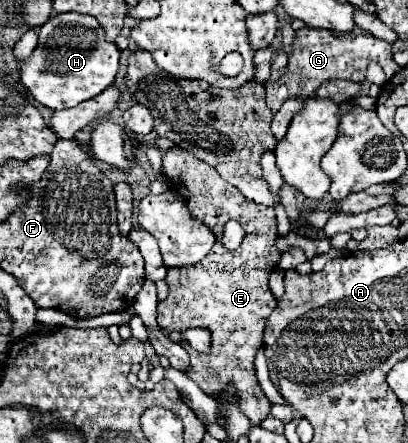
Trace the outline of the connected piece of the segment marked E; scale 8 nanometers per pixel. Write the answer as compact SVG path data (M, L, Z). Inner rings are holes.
M181 145L165 151L163 175L167 177L169 187L185 197L191 215L213 229L215 245L199 263L177 267L167 273L165 281L169 285L169 295L167 299L159 301L157 323L165 333L183 333L189 327L209 329L213 335L213 351L209 355L197 353L185 339L181 341L191 357L187 375L207 395L213 397L223 391L227 383L233 381L239 395L241 411L251 419L253 425L259 425L271 409L269 399L259 387L253 361L257 351L263 347L265 323L277 307L277 299L269 289L269 275L281 259L281 251L275 247L275 241L279 237L275 211L245 199L243 193L237 187L229 185L223 177L219 177L219 173L211 165L205 165L205 161L193 157ZM227 221L237 221L245 231L243 243L233 251L221 243L223 227Z

